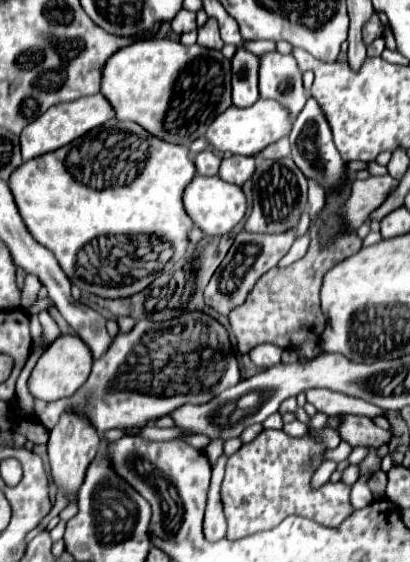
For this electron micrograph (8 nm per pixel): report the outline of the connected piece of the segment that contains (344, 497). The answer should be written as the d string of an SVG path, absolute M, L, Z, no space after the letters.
M262 429L250 443L242 445L226 461L226 475L220 487L224 515L228 521L228 539L240 539L252 531L276 527L286 515L314 517L316 523L334 527L354 509L350 505L350 485L326 483L318 491L310 491L312 471L304 471L302 463L318 461L324 447L310 437L294 439L282 429Z

